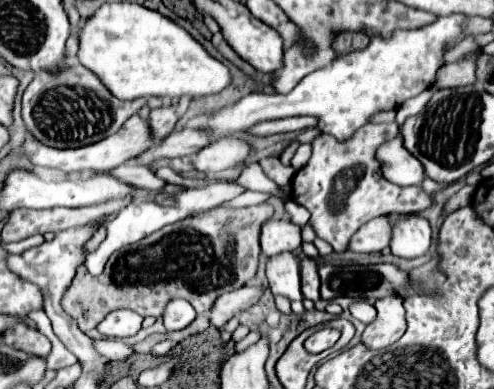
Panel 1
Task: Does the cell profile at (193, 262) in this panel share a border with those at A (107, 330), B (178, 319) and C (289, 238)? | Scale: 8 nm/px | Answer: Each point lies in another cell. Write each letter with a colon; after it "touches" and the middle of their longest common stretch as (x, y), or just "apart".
A: touches (120, 308)
B: touches (182, 299)
C: touches (259, 235)

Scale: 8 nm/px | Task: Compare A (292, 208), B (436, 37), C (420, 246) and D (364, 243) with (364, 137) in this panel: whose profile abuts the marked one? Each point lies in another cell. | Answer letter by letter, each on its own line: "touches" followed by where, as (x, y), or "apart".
A: touches (303, 206)
B: touches (344, 139)
C: touches (402, 213)
D: touches (359, 229)

